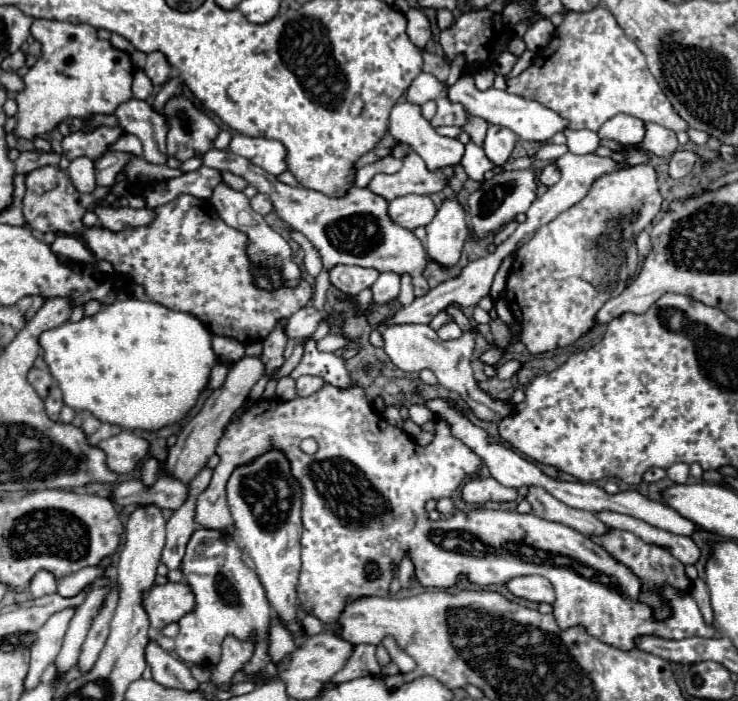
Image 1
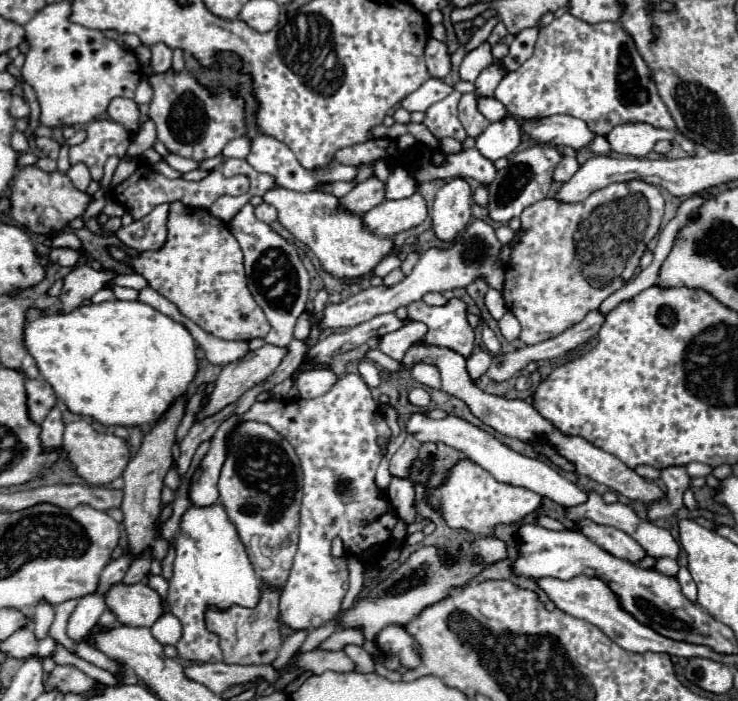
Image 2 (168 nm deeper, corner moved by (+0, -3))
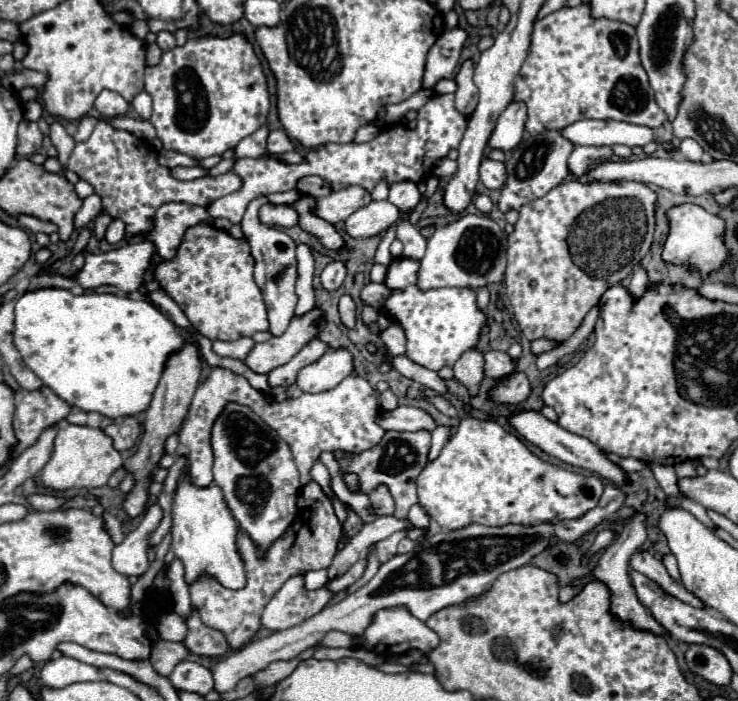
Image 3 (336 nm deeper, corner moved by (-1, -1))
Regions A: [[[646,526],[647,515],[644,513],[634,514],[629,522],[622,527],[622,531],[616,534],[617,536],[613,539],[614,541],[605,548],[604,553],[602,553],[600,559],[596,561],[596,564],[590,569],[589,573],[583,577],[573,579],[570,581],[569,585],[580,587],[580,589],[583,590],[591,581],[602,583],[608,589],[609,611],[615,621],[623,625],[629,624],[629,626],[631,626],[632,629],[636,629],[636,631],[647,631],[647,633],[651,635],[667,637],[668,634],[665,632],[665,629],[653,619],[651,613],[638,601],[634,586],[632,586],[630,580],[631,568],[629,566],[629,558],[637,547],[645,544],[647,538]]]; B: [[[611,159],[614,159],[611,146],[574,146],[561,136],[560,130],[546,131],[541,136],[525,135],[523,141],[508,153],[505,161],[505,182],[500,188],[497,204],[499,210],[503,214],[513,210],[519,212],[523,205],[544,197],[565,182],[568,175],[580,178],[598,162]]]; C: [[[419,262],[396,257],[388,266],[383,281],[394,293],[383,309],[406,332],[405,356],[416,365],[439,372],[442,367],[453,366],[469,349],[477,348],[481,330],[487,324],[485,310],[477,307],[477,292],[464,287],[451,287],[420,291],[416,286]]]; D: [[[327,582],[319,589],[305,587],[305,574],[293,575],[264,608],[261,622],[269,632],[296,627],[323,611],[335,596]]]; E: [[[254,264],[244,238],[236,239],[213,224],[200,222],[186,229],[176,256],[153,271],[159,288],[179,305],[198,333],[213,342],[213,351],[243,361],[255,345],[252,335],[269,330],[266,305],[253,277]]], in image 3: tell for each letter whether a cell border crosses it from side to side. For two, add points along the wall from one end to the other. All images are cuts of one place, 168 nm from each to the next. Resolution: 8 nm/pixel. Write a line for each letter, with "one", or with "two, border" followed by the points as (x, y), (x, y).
A: one
B: two, border (575, 146), (566, 159), (567, 168), (571, 173)
C: one
D: one
E: two, border (250, 338), (248, 336), (240, 336), (235, 340), (217, 339), (212, 341)

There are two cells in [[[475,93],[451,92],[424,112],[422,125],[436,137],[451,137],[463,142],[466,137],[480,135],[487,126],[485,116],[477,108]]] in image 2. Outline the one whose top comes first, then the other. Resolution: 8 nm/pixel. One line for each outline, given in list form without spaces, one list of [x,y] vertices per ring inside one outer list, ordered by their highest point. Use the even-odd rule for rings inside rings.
[[[458,91],[451,92],[442,101],[433,103],[427,112],[424,112],[422,125],[436,137],[443,139],[451,137],[457,141],[463,142],[466,139],[467,132],[458,118],[458,103],[462,97]]]
[[[474,92],[464,93],[458,103],[459,122],[463,124],[467,136],[474,138],[479,136],[487,126],[485,116],[477,108],[476,98]]]

